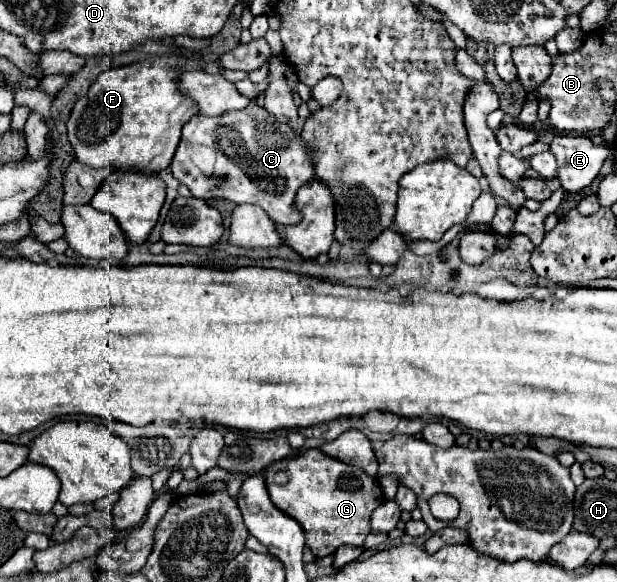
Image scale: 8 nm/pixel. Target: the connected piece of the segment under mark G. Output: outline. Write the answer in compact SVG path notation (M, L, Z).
M304 449L294 457L270 463L264 471L272 503L296 519L306 531L306 545L316 557L332 555L340 545L360 547L370 535L370 515L382 505L384 493L376 477L344 461L332 459L320 449Z

